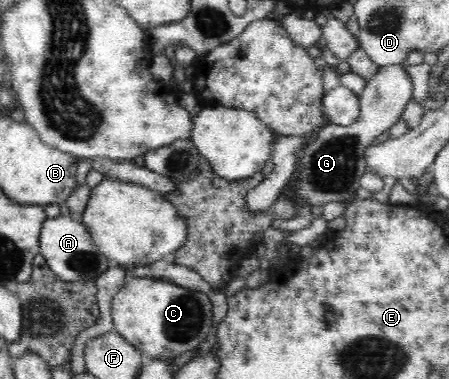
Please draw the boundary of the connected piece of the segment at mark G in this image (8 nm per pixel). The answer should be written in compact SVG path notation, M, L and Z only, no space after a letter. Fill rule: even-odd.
M406 64L389 65L380 68L374 78L367 81L366 87L359 98L360 118L352 126L339 126L326 123L324 128L316 131L316 138L307 142L298 158L298 170L292 176L292 196L298 202L310 202L312 206L320 206L332 200L352 200L354 192L360 188L360 178L367 171L364 150L375 144L376 136L390 131L390 128L401 120L407 104L413 98L413 80L411 80Z

